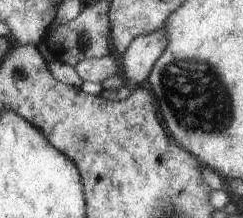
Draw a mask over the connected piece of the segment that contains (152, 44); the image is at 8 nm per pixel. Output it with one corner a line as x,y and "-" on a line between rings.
164,26
152,34
134,38
134,42
130,42
130,46
120,58
120,70
124,74
124,84
130,82
136,86
136,84
146,82
154,62
158,60
158,56
162,56
166,44
168,40
166,40

